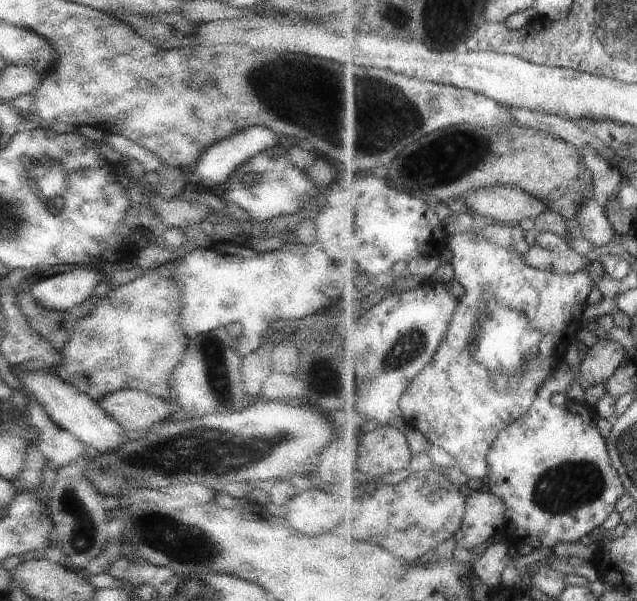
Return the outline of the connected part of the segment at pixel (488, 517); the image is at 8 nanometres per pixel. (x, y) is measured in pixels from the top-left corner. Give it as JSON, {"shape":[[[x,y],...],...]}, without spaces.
{"shape":[[[473,491],[467,500],[467,515],[462,531],[456,536],[456,548],[471,551],[484,542],[490,542],[507,522],[507,506],[501,496],[490,491]]]}

